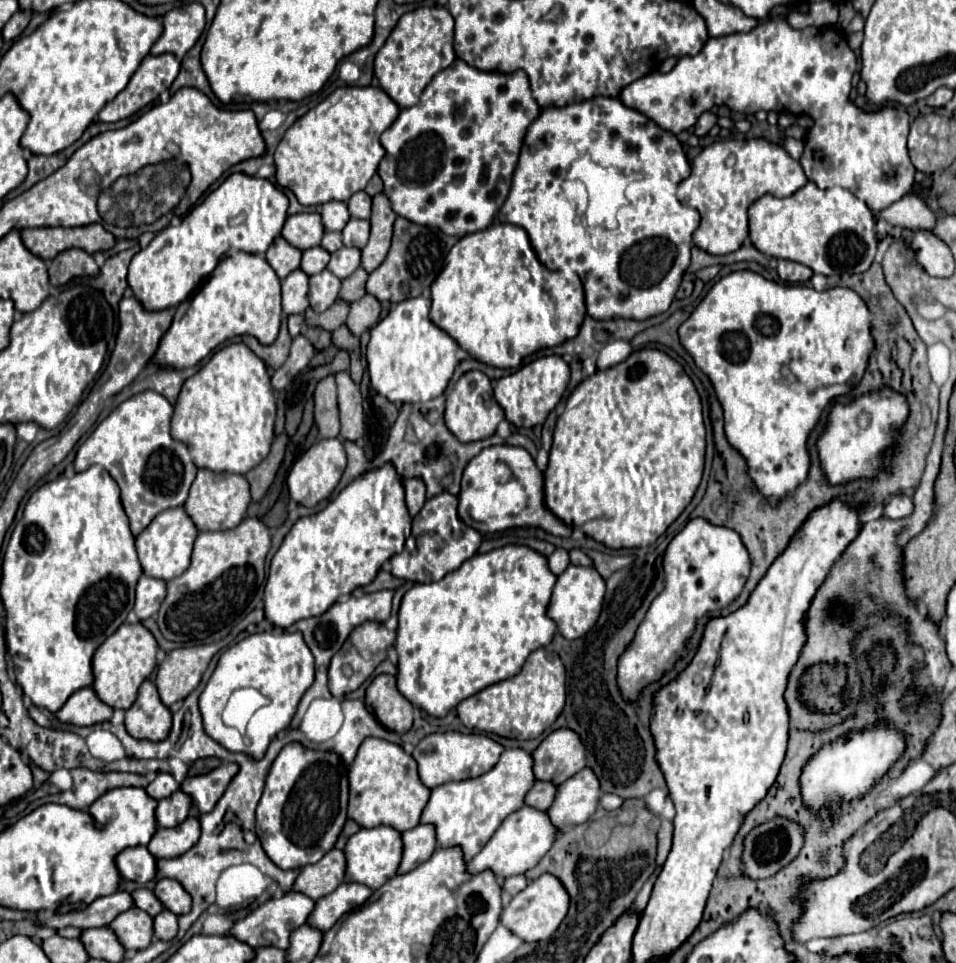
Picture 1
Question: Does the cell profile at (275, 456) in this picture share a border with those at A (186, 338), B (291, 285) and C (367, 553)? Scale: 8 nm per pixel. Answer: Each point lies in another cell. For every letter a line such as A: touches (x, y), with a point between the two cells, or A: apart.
A: apart
B: apart
C: apart

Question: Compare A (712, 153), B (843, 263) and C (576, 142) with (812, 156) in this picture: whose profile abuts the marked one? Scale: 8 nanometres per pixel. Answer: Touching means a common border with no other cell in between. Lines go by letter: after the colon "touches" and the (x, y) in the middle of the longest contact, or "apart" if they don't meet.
A: touches (803, 171)
B: touches (845, 189)
C: touches (647, 117)

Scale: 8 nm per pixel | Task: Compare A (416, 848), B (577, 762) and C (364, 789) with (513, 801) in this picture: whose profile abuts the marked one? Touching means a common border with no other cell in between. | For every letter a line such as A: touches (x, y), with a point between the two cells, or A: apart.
A: touches (435, 829)
B: touches (532, 768)
C: touches (425, 806)

